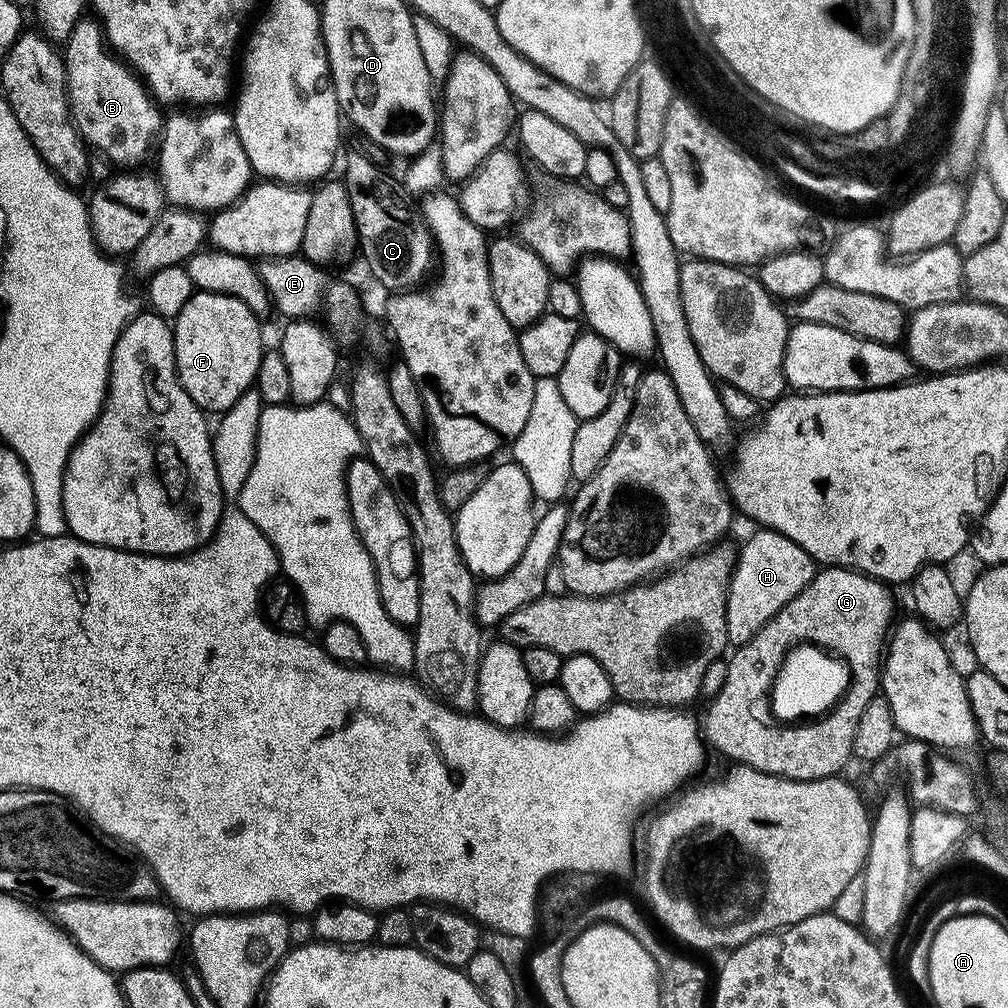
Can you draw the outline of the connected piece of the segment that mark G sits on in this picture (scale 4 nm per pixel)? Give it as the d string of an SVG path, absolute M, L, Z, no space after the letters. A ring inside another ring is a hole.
M824 566L817 571L816 575L800 593L750 642L739 645L732 657L727 657L726 682L722 682L720 691L711 697L708 709L702 716L702 736L709 749L717 748L724 756L729 756L737 765L751 767L766 774L782 775L785 780L821 780L827 776L843 773L844 763L851 759L852 747L854 746L854 730L858 730L858 718L862 718L862 710L866 710L866 702L870 702L878 695L880 688L880 674L882 661L886 651L886 641L894 627L892 615L896 612L896 604L892 601L893 589L883 580L875 580L873 576L866 576L863 572L856 572L852 568L838 568ZM797 645L819 645L820 648L835 654L841 658L848 668L856 668L851 676L848 689L840 697L839 703L823 717L824 724L820 722L808 722L804 732L791 732L791 727L763 728L756 724L756 716L752 713L752 704L769 695L772 684L783 666L789 652Z

